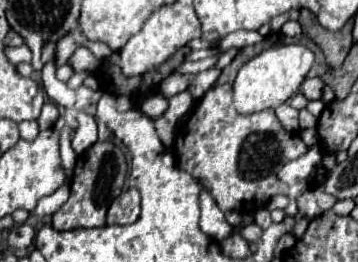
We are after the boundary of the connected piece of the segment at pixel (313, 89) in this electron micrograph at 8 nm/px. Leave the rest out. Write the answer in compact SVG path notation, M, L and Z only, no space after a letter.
M319 77L305 79L303 85L301 85L301 93L303 93L307 99L319 99L319 97L321 97L323 85L325 85L325 83L323 83Z

